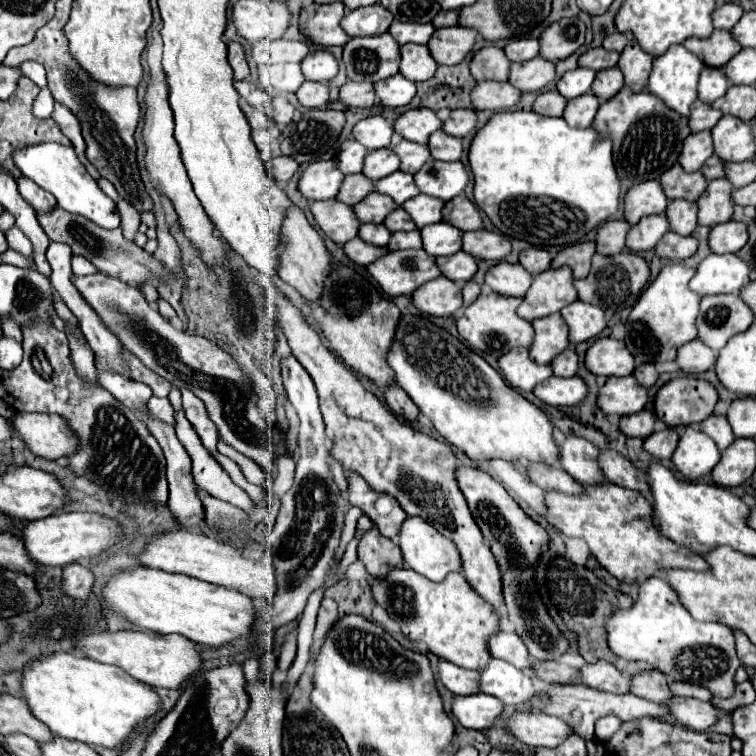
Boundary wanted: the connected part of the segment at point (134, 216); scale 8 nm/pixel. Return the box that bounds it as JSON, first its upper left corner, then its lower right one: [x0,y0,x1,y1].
[118,200,140,242]

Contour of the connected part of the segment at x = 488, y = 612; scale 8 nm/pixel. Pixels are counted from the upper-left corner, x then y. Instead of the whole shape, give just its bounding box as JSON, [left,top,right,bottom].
[370,568,498,670]

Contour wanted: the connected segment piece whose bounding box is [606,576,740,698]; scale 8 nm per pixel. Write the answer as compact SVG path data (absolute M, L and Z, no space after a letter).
M660 576L646 578L640 584L638 598L630 608L606 616L606 634L610 650L620 658L644 660L672 680L698 684L718 698L730 698L734 694L734 674L740 660L734 650L732 628L718 622L694 620Z

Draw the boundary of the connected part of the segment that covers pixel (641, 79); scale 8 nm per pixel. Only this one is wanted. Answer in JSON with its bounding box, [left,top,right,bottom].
[618,42,652,92]

